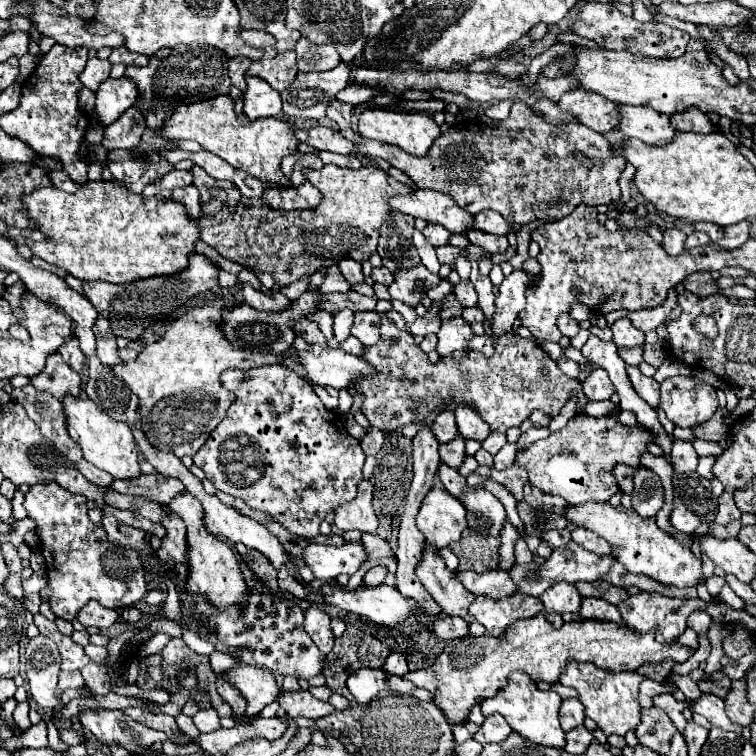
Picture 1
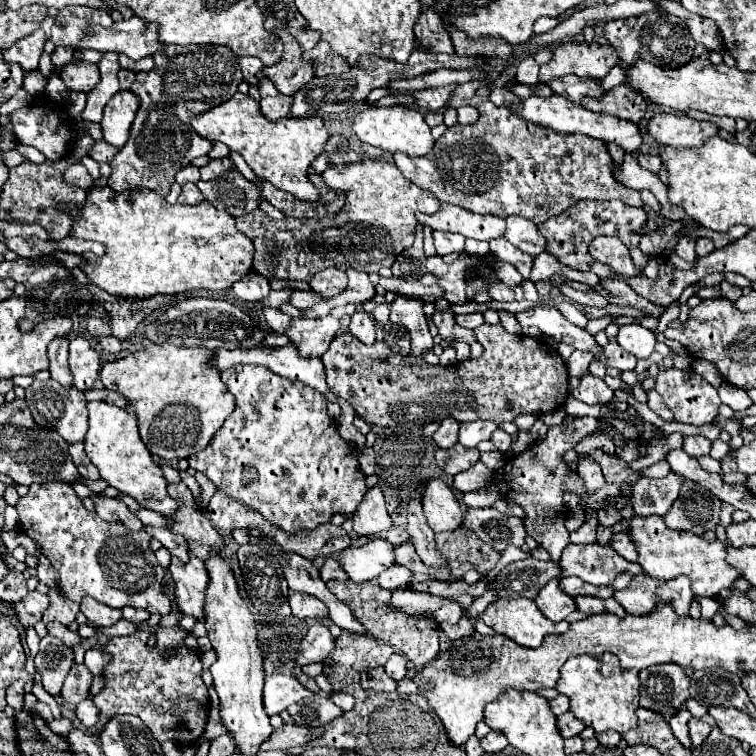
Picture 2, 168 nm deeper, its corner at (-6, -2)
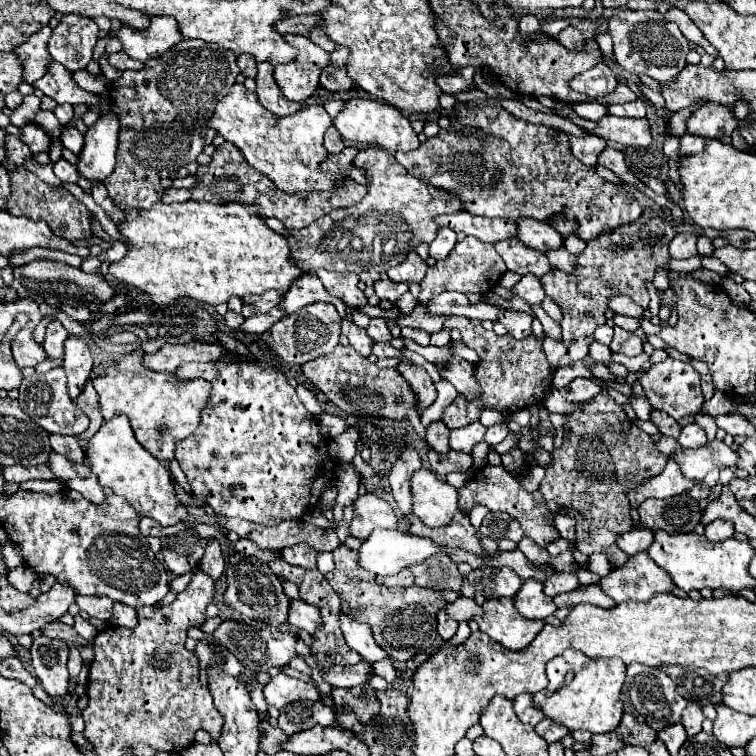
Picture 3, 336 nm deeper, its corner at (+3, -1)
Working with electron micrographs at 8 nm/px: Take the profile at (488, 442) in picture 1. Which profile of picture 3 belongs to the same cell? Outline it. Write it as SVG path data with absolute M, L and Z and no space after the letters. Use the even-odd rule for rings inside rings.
M501 424L501 426L491 426L491 428L487 428L485 442L493 446L493 444L499 444L499 442L503 442L503 440L505 440L509 434L511 434L511 432L509 432L507 424Z

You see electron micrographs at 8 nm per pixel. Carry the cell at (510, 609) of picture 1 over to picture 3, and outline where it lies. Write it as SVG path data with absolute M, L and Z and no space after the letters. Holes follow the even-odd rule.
M513 598L487 600L483 604L483 616L477 616L475 622L485 634L515 652L527 648L545 624L543 620L523 618L515 608Z

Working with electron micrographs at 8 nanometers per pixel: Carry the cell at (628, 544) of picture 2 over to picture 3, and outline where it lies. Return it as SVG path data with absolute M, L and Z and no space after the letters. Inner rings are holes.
M633 528L633 530L617 536L617 546L619 546L619 550L623 550L627 556L635 556L635 554L639 554L639 552L643 552L643 550L649 548L649 542L653 540L651 536L653 536L651 530Z

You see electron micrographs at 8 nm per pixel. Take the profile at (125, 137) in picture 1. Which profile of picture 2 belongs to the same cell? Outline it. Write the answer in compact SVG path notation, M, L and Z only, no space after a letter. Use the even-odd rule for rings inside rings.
M96 141L96 143L90 147L88 155L90 155L94 161L98 161L98 163L110 163L118 151L120 151L118 147L106 145L104 141Z

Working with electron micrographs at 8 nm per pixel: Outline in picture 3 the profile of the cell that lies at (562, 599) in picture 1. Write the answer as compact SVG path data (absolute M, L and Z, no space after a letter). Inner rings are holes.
M537 578L525 580L525 584L515 596L515 608L521 616L531 620L545 620L557 610L553 600L543 592L543 582L539 582Z

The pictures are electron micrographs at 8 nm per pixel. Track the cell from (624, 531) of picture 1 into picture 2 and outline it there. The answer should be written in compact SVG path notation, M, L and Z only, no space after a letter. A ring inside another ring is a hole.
M634 517L628 531L638 547L638 563L654 579L674 579L678 575L688 575L692 581L692 591L698 597L716 597L722 589L732 587L740 577L740 571L730 567L726 561L726 545L718 539L706 541L688 531L672 531L662 523L662 517Z

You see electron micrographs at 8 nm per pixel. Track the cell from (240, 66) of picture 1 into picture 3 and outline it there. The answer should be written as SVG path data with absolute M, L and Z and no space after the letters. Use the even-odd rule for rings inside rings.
M249 54L237 56L237 66L239 66L239 70L241 70L243 76L255 78L255 74L257 74L257 64L255 64L255 60L253 60Z

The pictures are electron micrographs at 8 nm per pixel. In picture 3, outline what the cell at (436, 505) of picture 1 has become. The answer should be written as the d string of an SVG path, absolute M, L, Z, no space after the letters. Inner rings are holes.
M421 468L411 478L413 514L429 528L447 526L457 510L457 490L441 482L431 470Z

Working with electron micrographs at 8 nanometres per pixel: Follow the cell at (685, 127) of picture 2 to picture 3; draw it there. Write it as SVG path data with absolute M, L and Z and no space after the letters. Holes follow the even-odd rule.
M705 104L691 112L687 118L687 130L693 136L719 140L721 136L731 136L735 130L735 118L727 106Z

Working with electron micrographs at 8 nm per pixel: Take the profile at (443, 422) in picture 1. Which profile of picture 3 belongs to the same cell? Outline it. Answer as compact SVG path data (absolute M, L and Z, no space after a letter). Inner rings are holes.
M439 420L439 422L433 422L429 428L427 428L427 444L435 450L435 452L441 452L445 454L449 450L449 428Z

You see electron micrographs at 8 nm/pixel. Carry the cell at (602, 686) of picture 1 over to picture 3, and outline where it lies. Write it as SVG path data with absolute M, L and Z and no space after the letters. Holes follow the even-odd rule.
M565 650L547 664L549 686L535 694L535 704L543 708L547 718L565 724L569 730L613 732L623 716L623 702L619 698L625 684L627 666L621 660L589 658L579 650Z

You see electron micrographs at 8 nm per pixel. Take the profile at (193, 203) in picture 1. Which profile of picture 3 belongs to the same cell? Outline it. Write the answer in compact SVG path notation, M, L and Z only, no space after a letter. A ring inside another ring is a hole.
M169 188L169 190L165 190L161 200L165 204L171 204L171 202L187 202L189 198L191 198L191 194L187 188Z

